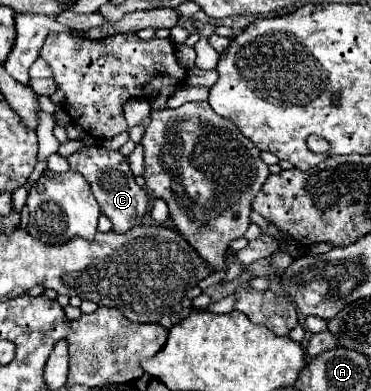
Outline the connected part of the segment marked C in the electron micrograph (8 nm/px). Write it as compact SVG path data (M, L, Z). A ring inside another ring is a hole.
M90 146L81 147L73 155L69 155L67 161L69 161L71 171L81 173L89 181L91 191L93 191L101 211L113 223L115 233L125 233L125 231L129 231L129 227L141 225L141 219L143 219L147 205L149 205L149 195L145 193L145 189L141 189L135 183L135 175L131 171L129 159L125 155L121 155L119 151L105 149L105 147Z

